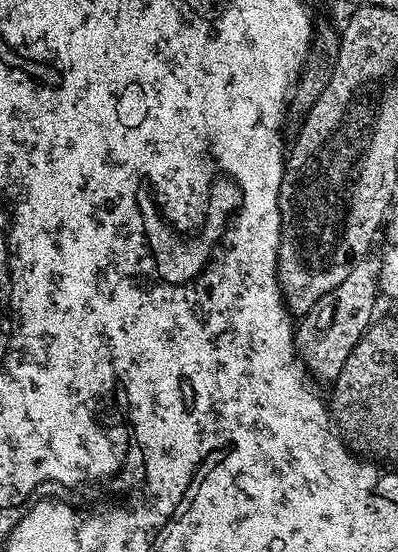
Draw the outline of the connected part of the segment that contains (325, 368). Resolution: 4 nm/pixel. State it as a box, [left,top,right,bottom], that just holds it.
[300,264,378,379]

